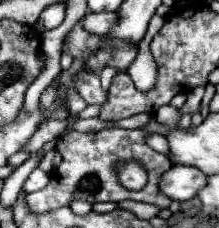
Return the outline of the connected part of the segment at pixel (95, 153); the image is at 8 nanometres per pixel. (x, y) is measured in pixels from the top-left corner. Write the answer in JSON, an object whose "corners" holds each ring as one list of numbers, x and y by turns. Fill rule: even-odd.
{"corners":[[110,128,110,130,102,130,102,132,96,132,96,134,82,134,82,132,70,132,66,134,64,138,58,140,58,146,56,150,62,154,62,164,50,172,50,184,48,184,48,190,54,190,58,188,60,192,66,192,66,204,70,204,72,200,86,200,90,204,96,204,96,202,122,202,122,200,138,200,138,202,150,202,150,204,156,204,160,208,168,208,170,206,170,198,164,196,158,188,158,182,162,178,162,174,172,166,172,162,164,156,164,154,158,154,154,152,148,144,146,144,146,138,150,136,150,132,146,130,122,130,122,128],[126,160,136,160,144,166,146,174,148,174,148,184,142,188,142,190,126,190,120,180,118,180,118,174,116,174,116,164,118,162,126,162]]}

